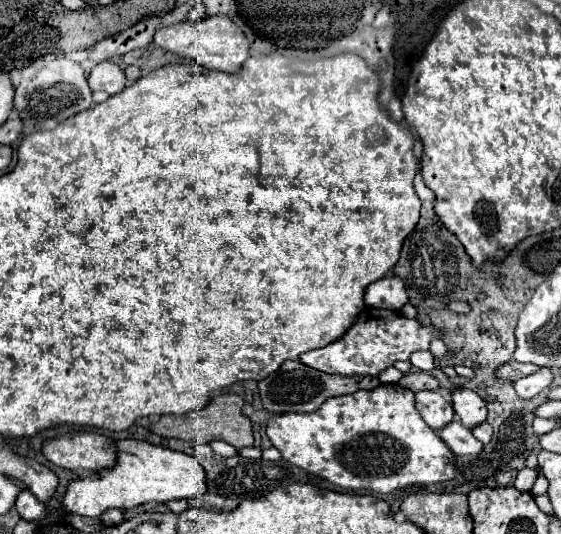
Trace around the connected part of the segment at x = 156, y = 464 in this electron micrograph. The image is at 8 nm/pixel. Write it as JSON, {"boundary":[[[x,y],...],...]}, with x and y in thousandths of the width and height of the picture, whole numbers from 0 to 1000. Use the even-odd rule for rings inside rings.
{"boundary":[[[221,822],[210,826],[207,875],[178,882],[175,893],[143,893],[139,901],[128,901],[114,927],[111,953],[150,968],[178,968],[196,949],[232,953],[267,938],[296,942],[303,934],[357,931],[367,919],[371,919],[371,893],[357,863],[349,863],[349,856],[296,837],[278,837],[260,826]]]}

